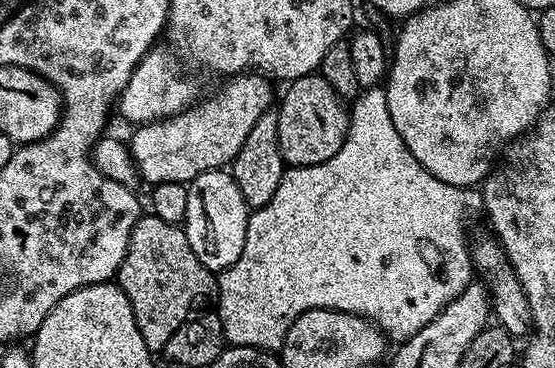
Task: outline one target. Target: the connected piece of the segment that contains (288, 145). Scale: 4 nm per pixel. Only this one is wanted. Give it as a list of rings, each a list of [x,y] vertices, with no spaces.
[[[319,73],[304,75],[288,84],[285,96],[280,96],[279,106],[279,149],[290,167],[319,165],[339,149],[343,149],[345,134],[349,132],[349,111],[338,99],[335,89]]]

